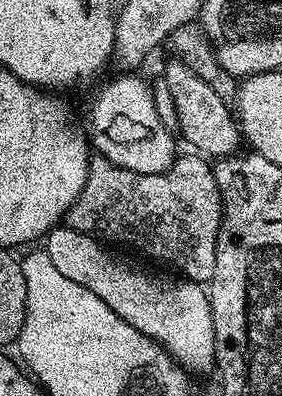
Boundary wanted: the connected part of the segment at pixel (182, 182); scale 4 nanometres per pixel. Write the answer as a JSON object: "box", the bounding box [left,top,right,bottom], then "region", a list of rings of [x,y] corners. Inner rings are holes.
{"box":[65,154,222,284],"region":[[[179,154],[174,164],[160,173],[136,173],[116,166],[103,155],[90,156],[88,177],[80,197],[68,209],[65,226],[90,235],[106,245],[127,243],[143,251],[150,259],[159,259],[179,271],[183,280],[192,283],[209,284],[212,273],[216,273],[216,241],[222,224],[222,197],[218,193],[214,168],[201,154]]]}

